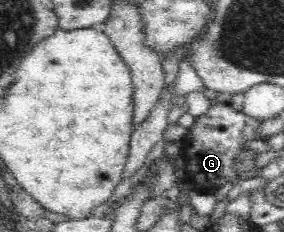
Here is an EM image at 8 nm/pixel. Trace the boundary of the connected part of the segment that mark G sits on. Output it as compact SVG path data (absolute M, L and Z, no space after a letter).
M209 100L211 106L208 112L196 118L196 122L188 128L188 132L181 142L182 156L185 162L185 180L190 182L193 188L212 194L222 188L228 180L232 186L238 182L239 173L234 171L234 160L249 147L245 145L247 140L256 139L255 130L262 120L250 119L242 110L237 111L230 104L217 100Z

